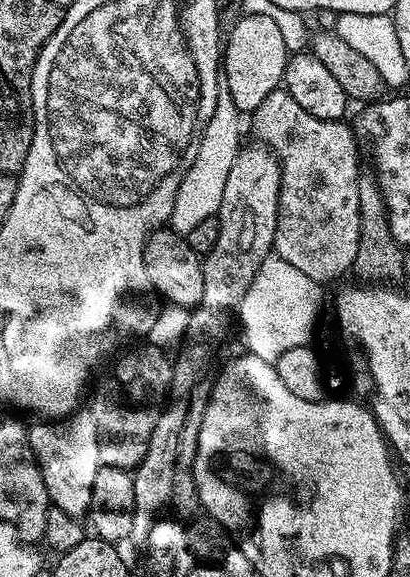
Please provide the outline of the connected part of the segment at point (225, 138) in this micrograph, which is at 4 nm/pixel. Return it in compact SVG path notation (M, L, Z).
M221 81L218 85L218 101L215 104L215 111L197 147L197 158L192 162L191 169L184 175L183 181L180 182L175 205L172 206L172 213L169 215L168 224L177 234L188 235L200 222L220 212L227 176L241 148L239 120L241 120L240 111L231 99L228 85Z

